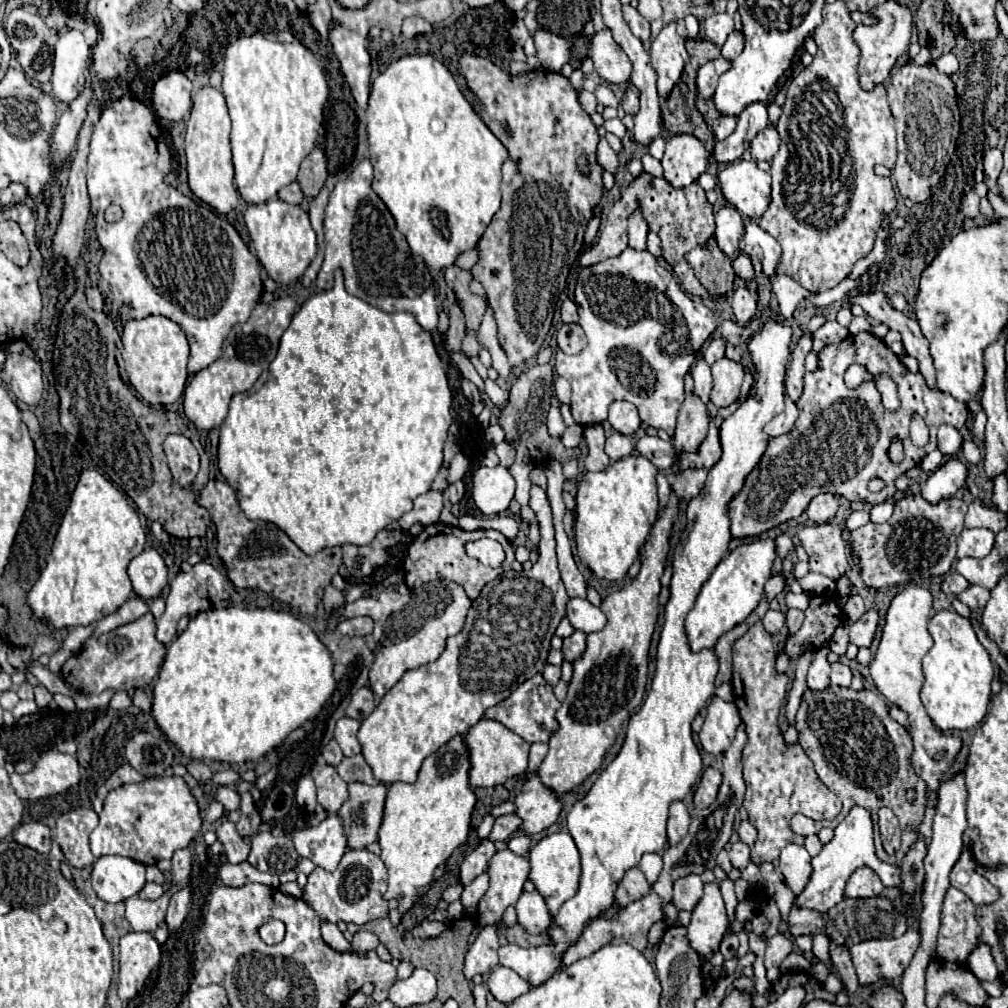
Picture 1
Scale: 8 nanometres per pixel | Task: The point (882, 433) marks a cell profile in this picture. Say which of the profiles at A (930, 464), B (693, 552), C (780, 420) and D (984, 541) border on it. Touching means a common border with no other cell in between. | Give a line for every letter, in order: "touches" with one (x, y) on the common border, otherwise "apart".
A: touches (926, 454)
B: touches (741, 488)
C: touches (794, 424)
D: apart

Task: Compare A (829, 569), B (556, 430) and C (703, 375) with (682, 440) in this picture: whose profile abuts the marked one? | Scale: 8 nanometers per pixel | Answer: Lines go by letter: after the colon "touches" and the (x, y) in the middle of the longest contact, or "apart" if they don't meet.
A: apart
B: apart
C: touches (700, 398)

